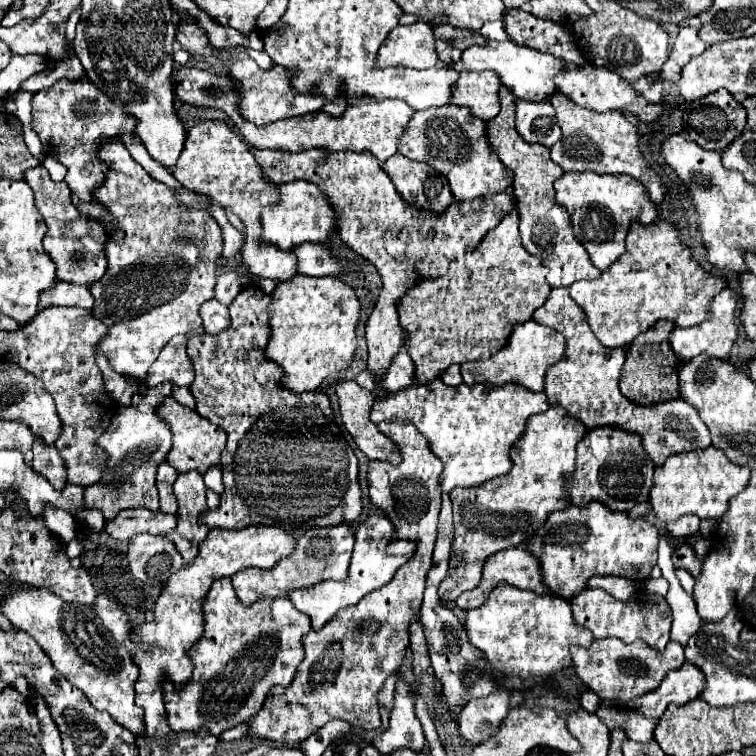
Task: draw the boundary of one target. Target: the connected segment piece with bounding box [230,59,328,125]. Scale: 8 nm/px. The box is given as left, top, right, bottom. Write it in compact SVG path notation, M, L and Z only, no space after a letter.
M242 59L242 61L238 61L238 63L232 65L230 73L232 73L236 85L240 85L240 91L242 91L240 113L242 113L244 119L248 119L248 121L252 121L256 125L268 125L268 123L278 121L278 119L290 119L290 117L314 113L316 109L320 109L322 105L328 103L318 93L316 85L312 87L310 93L300 93L292 85L292 77L296 75L296 69L284 69L284 67L276 65L276 63L272 65L272 69L260 69L256 65L256 61Z

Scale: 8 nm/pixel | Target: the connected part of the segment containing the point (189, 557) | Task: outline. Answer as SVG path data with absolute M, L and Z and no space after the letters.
M198 471L180 473L174 483L174 493L178 497L178 521L174 533L168 533L166 537L172 539L184 561L192 563L196 559L198 543L210 531L204 529L204 525L200 525L200 513L208 509L206 485L202 481L202 475Z

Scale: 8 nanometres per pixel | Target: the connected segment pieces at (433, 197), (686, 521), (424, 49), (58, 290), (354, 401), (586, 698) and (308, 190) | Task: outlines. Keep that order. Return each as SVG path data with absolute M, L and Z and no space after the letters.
M396 153L382 163L382 169L392 179L400 195L418 209L444 213L454 199L444 175L426 163L416 163Z
M684 515L676 521L670 521L666 525L666 529L672 533L672 537L680 539L680 537L692 537L694 533L698 533L698 525L700 525L700 519L698 517L692 517L692 515Z
M424 23L394 27L376 57L378 69L386 69L386 67L426 69L426 67L434 67L436 63L438 63L438 55L434 51L432 27Z
M58 281L48 293L42 295L40 299L40 309L52 307L52 305L70 305L70 307L84 307L92 309L92 293L84 285L68 285L64 281Z
M342 381L338 383L336 393L342 421L354 437L360 451L370 459L380 459L398 465L400 451L396 449L396 443L392 443L390 437L380 433L380 429L368 417L374 401L372 391L362 389L356 381Z
M588 690L579 695L580 706L590 713L595 713L601 703L601 699L592 690Z
M294 181L280 185L280 203L262 211L262 237L282 251L290 251L302 243L324 243L336 229L336 213L318 185Z

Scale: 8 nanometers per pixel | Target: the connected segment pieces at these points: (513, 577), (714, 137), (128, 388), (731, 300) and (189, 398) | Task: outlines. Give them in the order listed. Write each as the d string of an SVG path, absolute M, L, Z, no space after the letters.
M512 547L512 549L504 549L504 551L488 557L488 561L484 565L484 571L482 571L480 585L476 589L468 591L468 593L462 593L456 599L456 605L466 609L466 611L474 609L474 607L480 607L488 599L488 593L498 583L510 583L510 585L516 585L518 589L526 589L526 591L534 591L534 593L544 593L544 595L554 595L552 589L548 589L544 585L544 579L542 579L542 573L540 573L540 559L534 557L530 551L526 551L524 547Z
M718 89L692 103L686 115L686 127L692 141L708 151L724 151L746 129L746 109L734 101L726 89Z
M102 353L96 355L96 363L102 369L104 385L106 385L106 391L110 393L110 397L114 397L114 401L120 405L130 405L132 395L136 393L136 385L132 385L132 381L128 381L128 377L120 377L120 373L116 373L112 369L112 365L108 365L108 359Z
M722 289L714 301L712 301L712 315L700 325L688 327L688 329L674 329L670 335L670 343L676 351L676 355L682 361L688 361L700 353L708 353L710 357L726 357L736 341L738 335L738 325L736 325L736 305L738 305L738 295L732 289Z
M174 385L172 389L173 398L175 398L182 405L195 409L196 400L189 387Z

